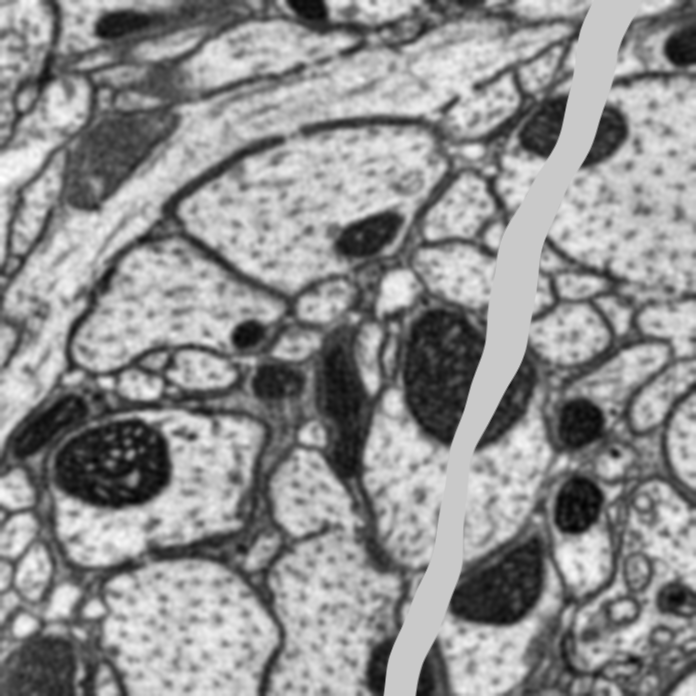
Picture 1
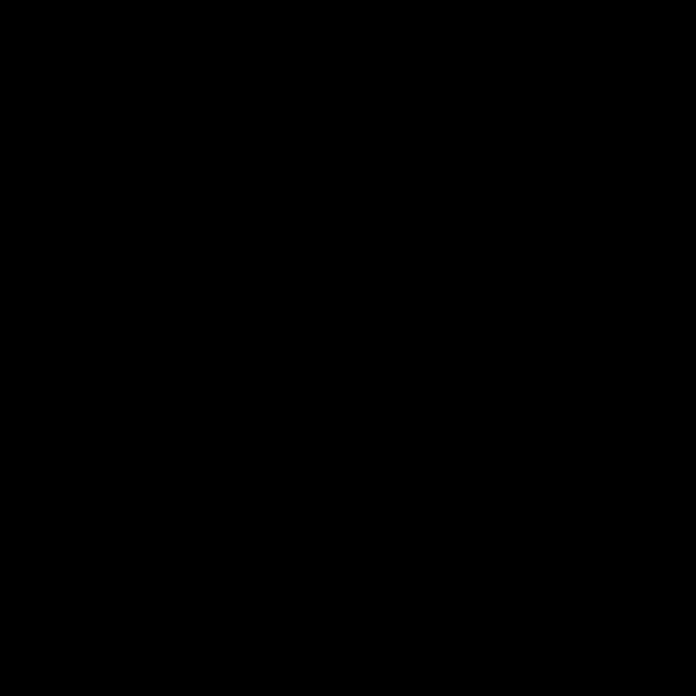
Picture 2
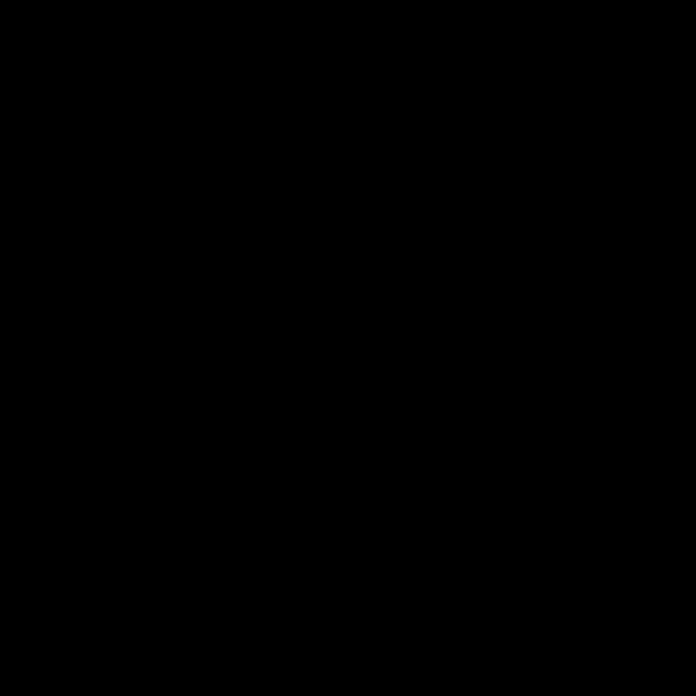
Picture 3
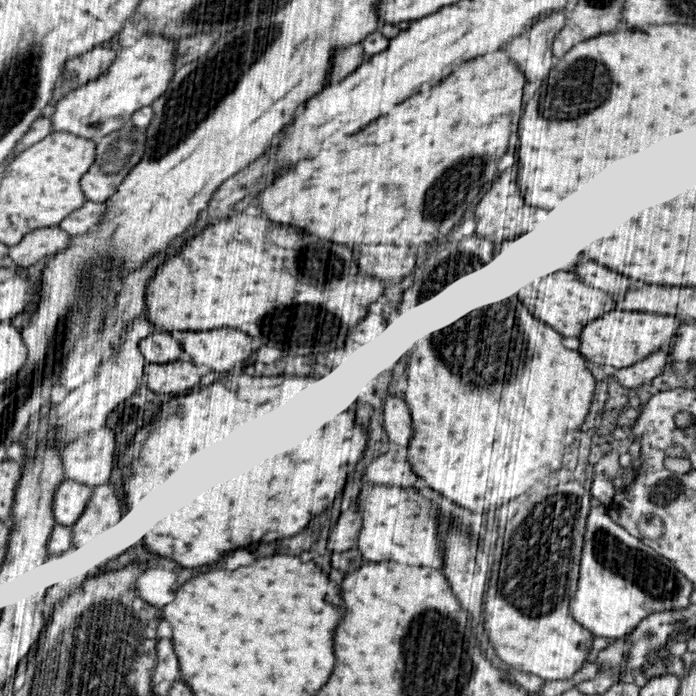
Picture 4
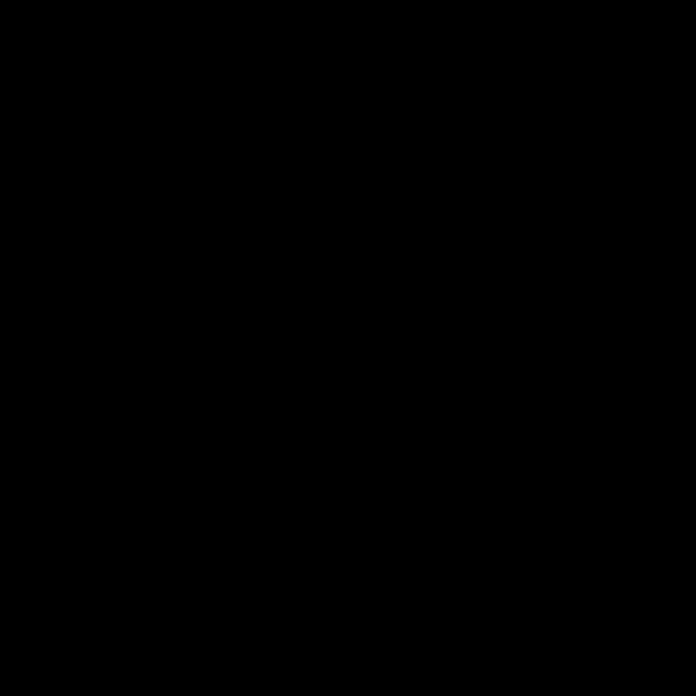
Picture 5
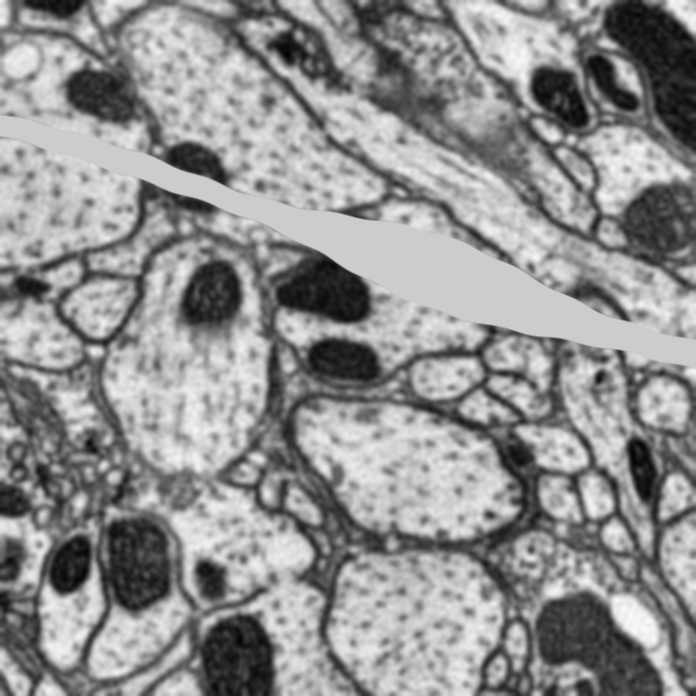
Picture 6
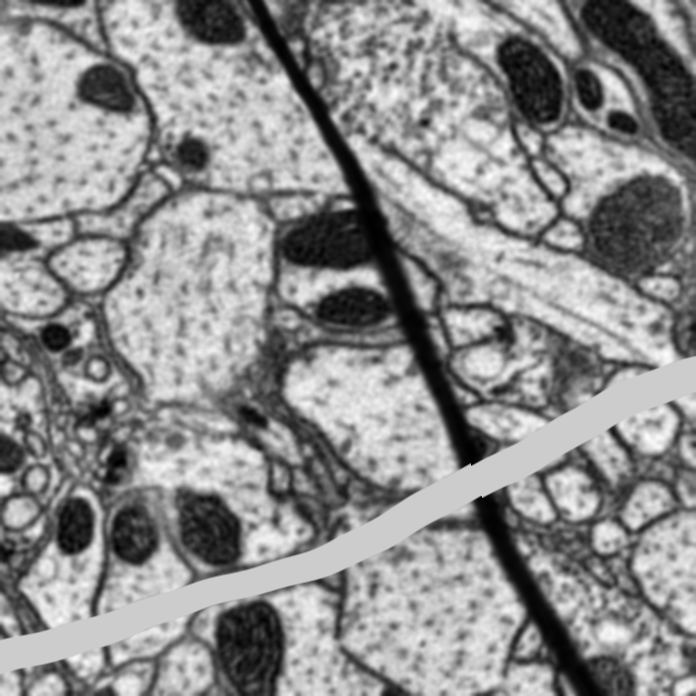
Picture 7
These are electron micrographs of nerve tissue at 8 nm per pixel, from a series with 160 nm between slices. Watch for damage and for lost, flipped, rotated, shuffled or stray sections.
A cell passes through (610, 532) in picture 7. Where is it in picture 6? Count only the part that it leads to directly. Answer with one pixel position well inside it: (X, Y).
(614, 536)

